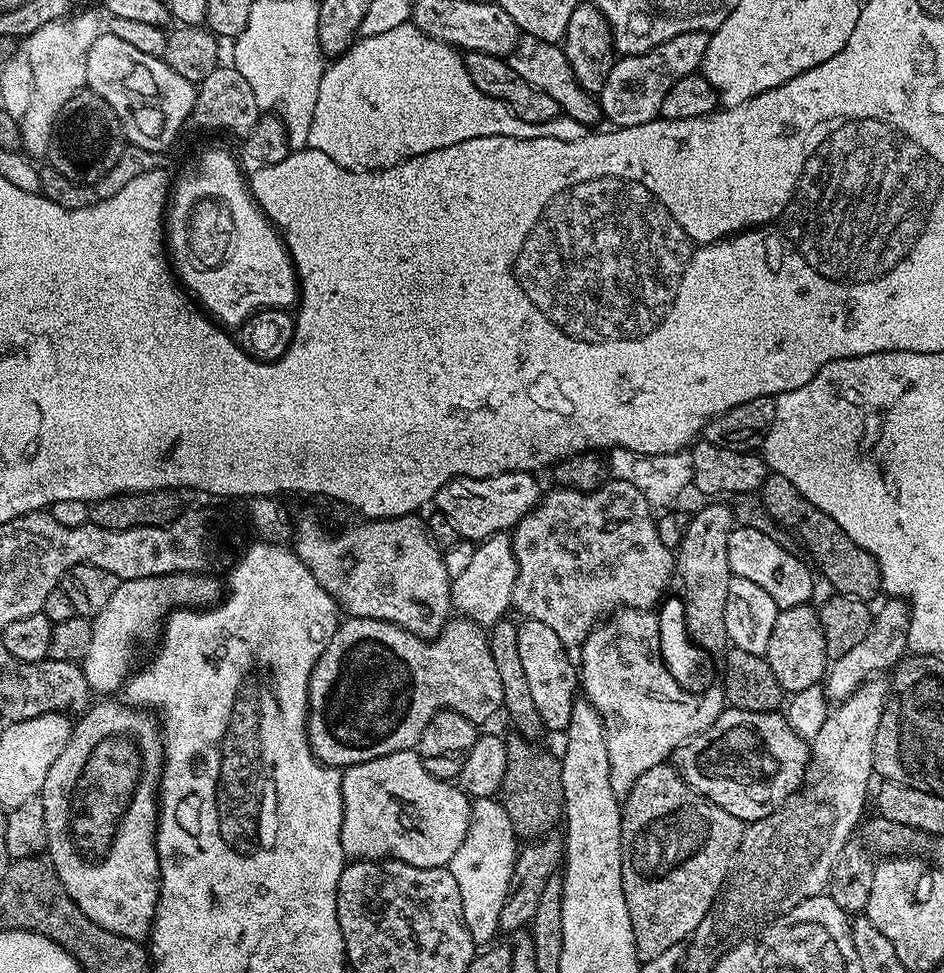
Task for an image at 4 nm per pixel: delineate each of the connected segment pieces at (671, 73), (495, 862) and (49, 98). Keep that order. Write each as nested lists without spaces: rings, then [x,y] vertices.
[[[687,32],[654,46],[641,56],[620,56],[598,93],[603,119],[618,128],[642,126],[657,119],[670,86],[674,86],[678,78],[686,78],[703,65],[708,37],[707,32]]]
[[[473,799],[470,830],[466,830],[462,846],[458,846],[454,858],[450,858],[446,867],[450,874],[454,874],[454,882],[458,882],[458,894],[462,894],[462,914],[466,918],[472,940],[478,946],[491,945],[500,932],[500,915],[508,897],[508,889],[512,887],[512,871],[516,865],[517,851],[516,831],[510,822],[510,814],[506,814],[499,799]]]
[[[78,12],[58,22],[46,22],[46,26],[34,30],[34,34],[30,34],[22,44],[30,62],[30,70],[34,70],[34,94],[30,97],[30,107],[26,109],[26,114],[22,114],[19,120],[22,134],[20,147],[32,158],[47,157],[50,138],[54,134],[62,106],[66,106],[66,102],[70,102],[70,98],[74,98],[74,94],[78,94],[88,82],[86,54],[102,35],[102,20],[100,24],[94,13]]]

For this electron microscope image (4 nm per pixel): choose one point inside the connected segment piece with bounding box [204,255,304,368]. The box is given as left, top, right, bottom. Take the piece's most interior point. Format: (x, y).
(265, 335)

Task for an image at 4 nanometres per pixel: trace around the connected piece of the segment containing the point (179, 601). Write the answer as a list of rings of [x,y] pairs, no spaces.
[[[174,572],[171,576],[121,580],[106,607],[92,620],[90,650],[82,662],[89,689],[96,692],[114,692],[121,689],[133,671],[131,648],[136,640],[144,640],[163,625],[169,612],[177,608],[193,610],[212,606],[221,599],[222,588],[214,581],[194,572]]]

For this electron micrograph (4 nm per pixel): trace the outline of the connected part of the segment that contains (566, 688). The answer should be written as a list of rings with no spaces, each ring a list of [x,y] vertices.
[[[524,618],[518,624],[518,655],[530,685],[530,695],[534,697],[534,706],[538,709],[538,718],[542,718],[549,733],[563,733],[578,699],[578,668],[573,657],[572,660],[568,657],[571,656],[569,649],[550,626]]]

